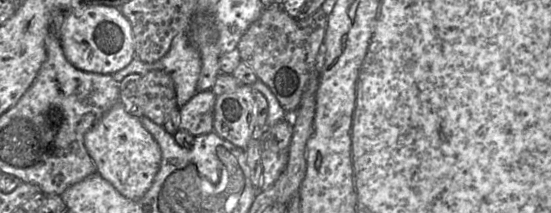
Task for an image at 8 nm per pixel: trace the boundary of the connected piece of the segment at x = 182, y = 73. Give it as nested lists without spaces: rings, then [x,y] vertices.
[[[190,31],[178,34],[168,52],[154,63],[145,63],[136,56],[122,70],[112,74],[118,84],[129,74],[141,76],[153,70],[168,73],[175,87],[176,107],[181,108],[197,92],[197,81],[201,71],[201,58],[190,41]]]

